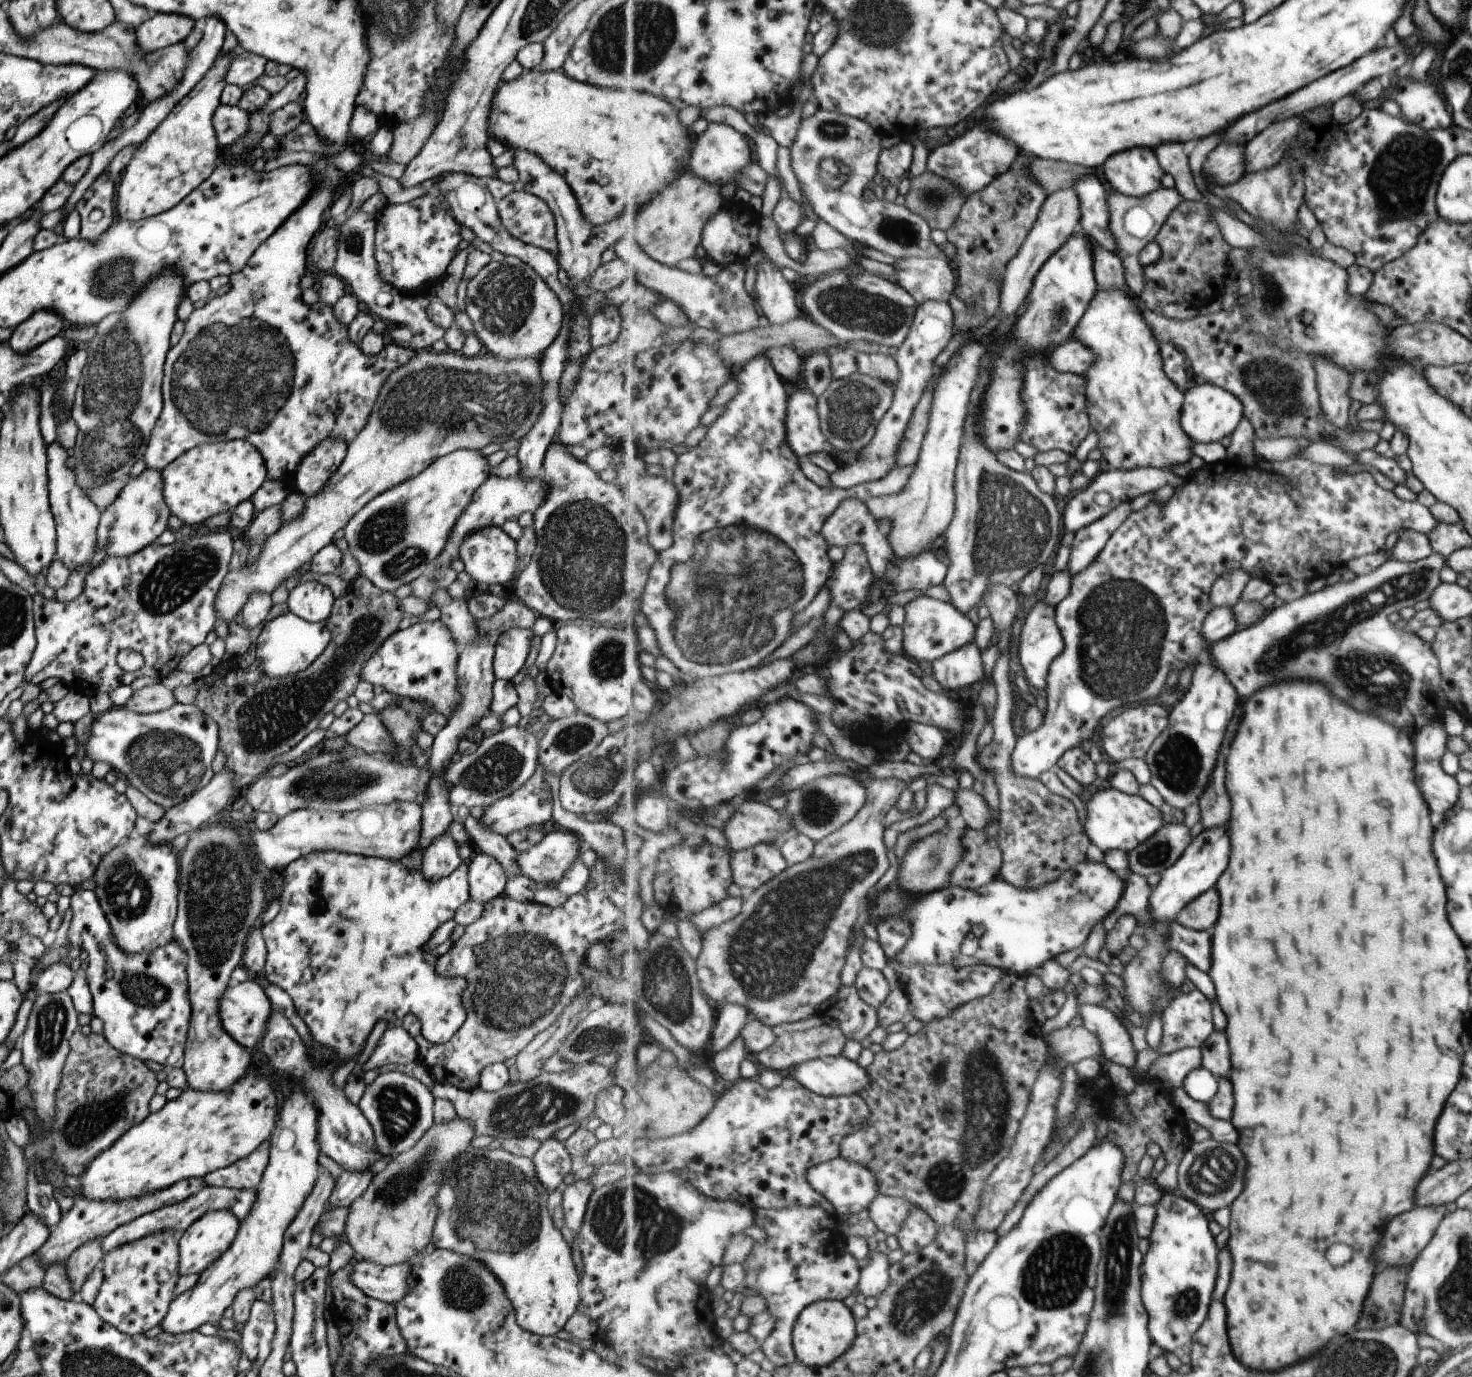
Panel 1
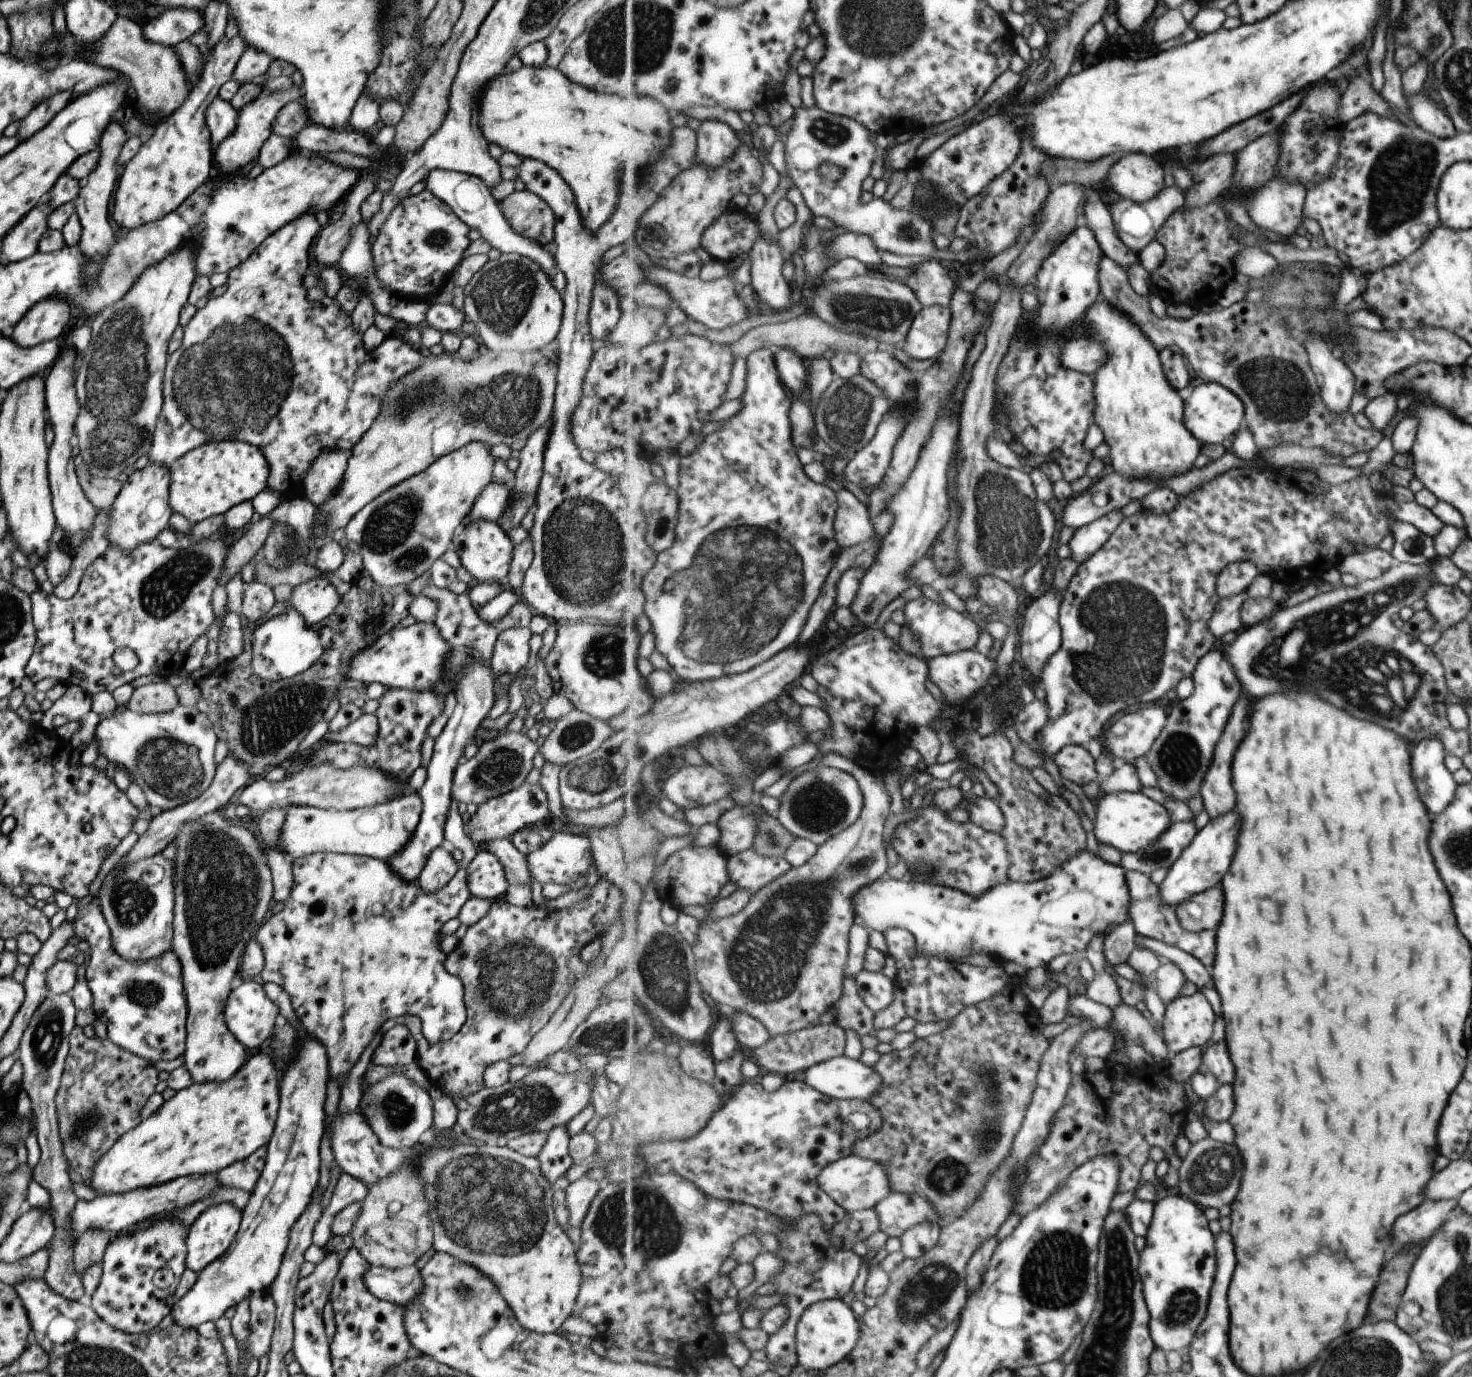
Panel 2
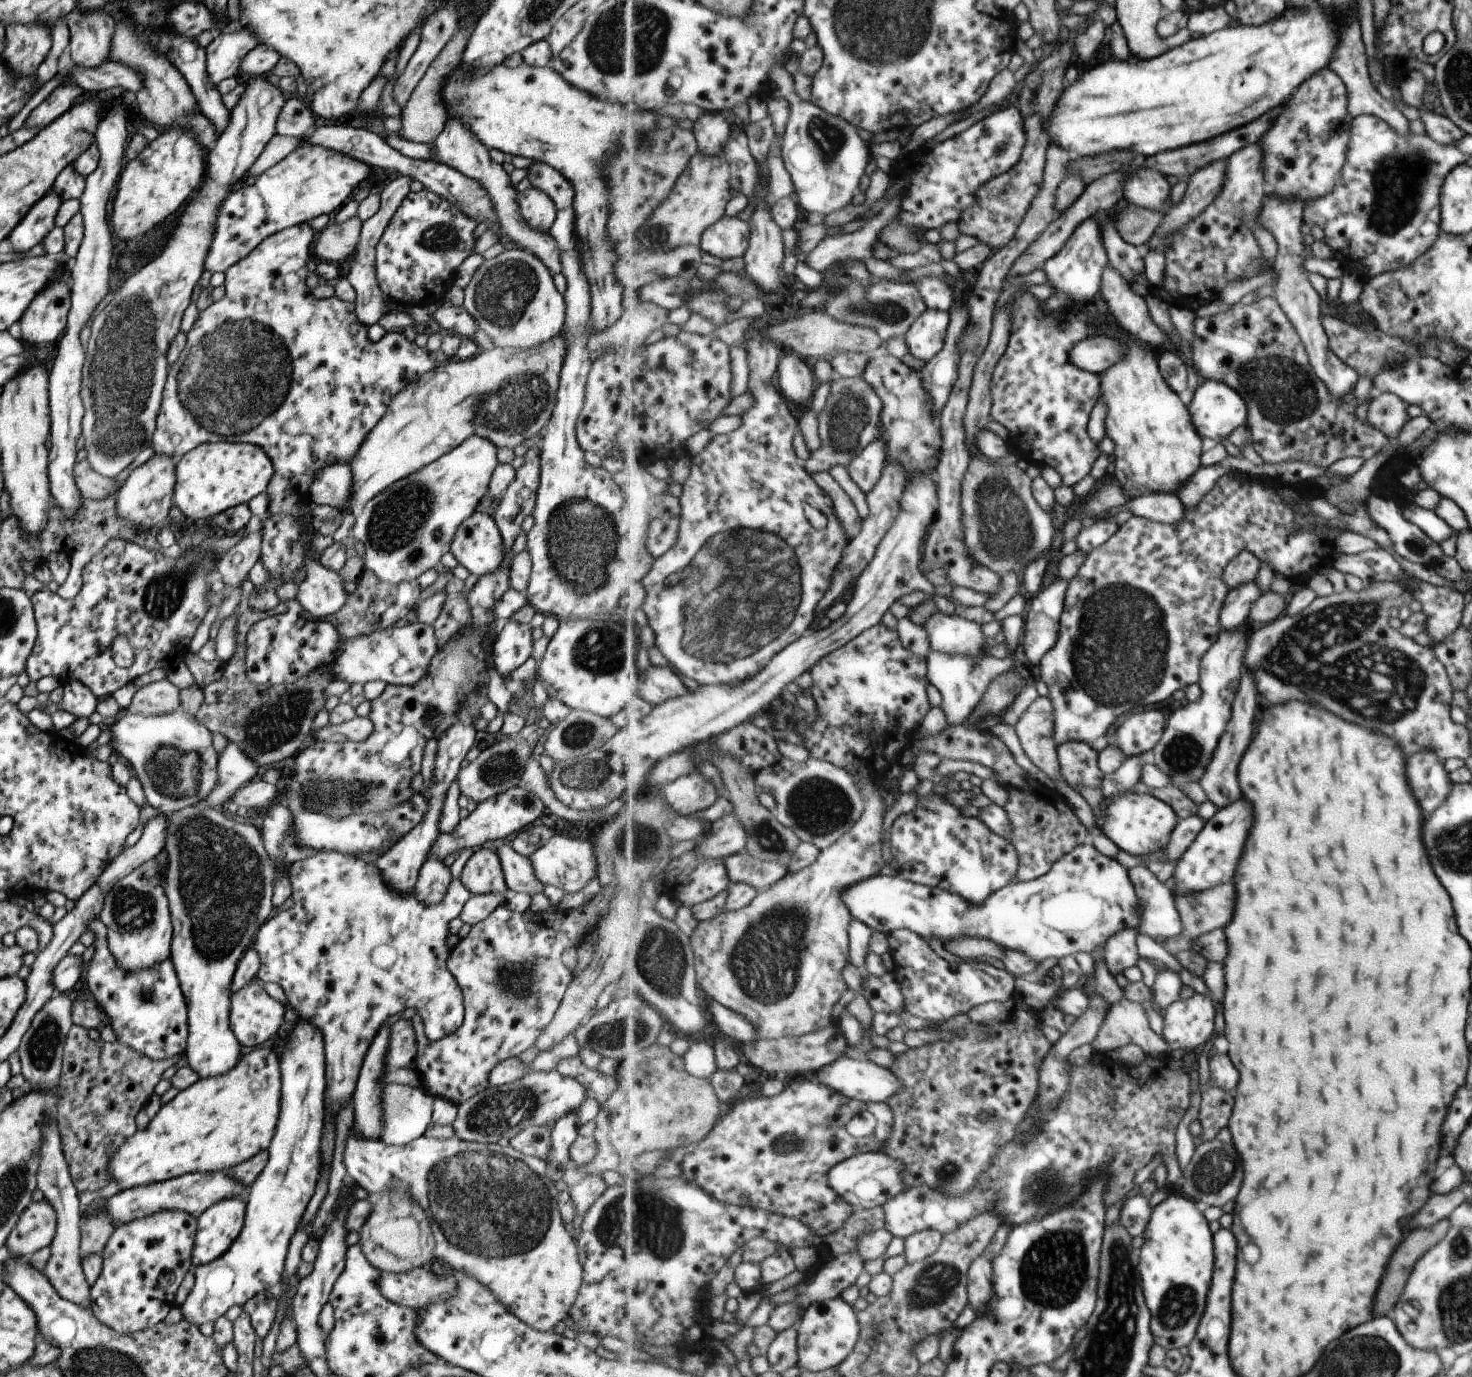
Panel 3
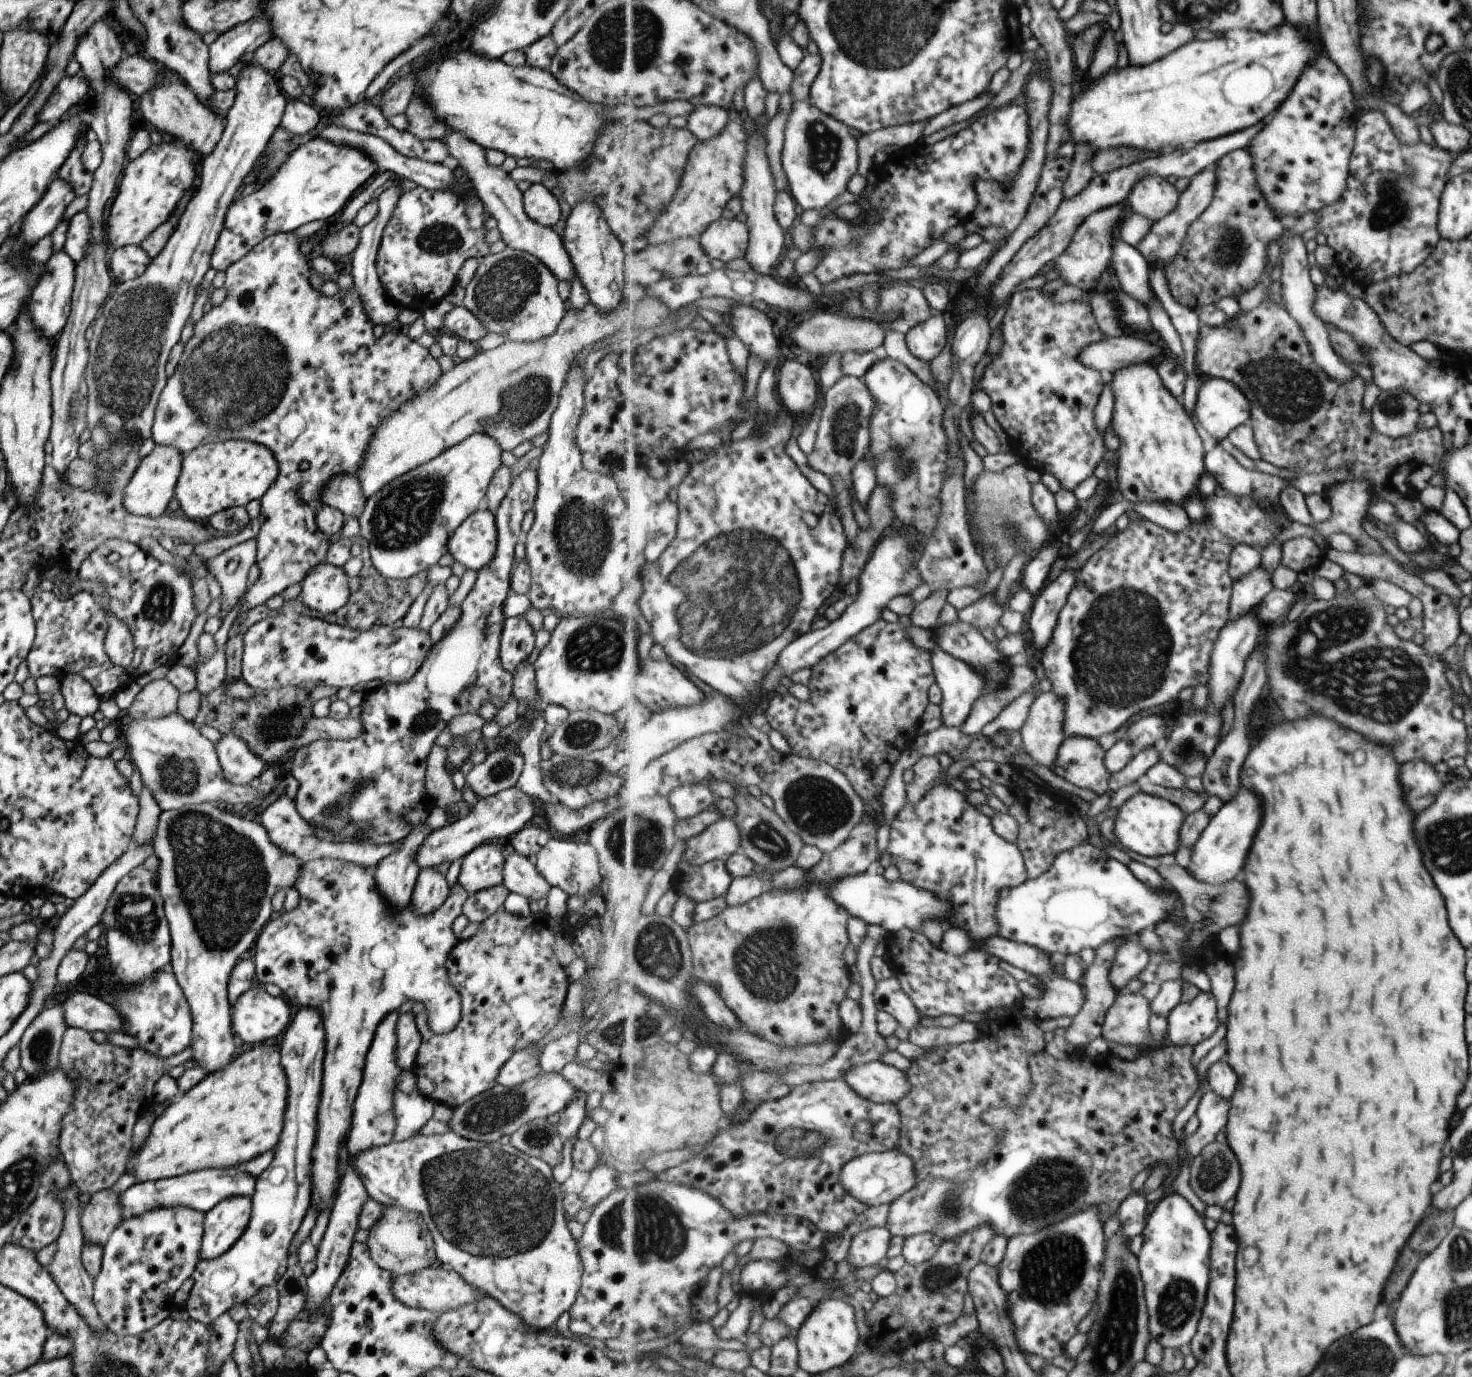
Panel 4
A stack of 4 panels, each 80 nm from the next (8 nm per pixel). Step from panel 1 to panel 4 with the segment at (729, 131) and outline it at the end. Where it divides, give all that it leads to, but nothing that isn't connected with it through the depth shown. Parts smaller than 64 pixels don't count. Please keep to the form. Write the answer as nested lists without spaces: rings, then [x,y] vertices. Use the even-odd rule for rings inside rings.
[[[700,104],[687,117],[686,126],[700,141],[706,141],[721,134],[729,121],[729,112],[726,108]]]

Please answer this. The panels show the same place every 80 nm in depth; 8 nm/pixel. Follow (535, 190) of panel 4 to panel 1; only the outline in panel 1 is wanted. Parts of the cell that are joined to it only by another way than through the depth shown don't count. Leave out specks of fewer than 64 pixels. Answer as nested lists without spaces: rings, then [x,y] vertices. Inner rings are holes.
[[[512,191],[496,203],[501,224],[512,237],[556,256],[554,218],[549,207],[527,191]]]

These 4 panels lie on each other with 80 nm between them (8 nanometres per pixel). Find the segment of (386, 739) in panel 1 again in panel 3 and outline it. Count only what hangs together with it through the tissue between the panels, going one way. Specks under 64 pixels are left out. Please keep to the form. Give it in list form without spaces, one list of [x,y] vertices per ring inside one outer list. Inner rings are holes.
[[[354,716],[341,724],[326,723],[320,729],[310,732],[315,741],[344,743],[347,741],[361,742],[372,733],[372,724],[367,717]]]

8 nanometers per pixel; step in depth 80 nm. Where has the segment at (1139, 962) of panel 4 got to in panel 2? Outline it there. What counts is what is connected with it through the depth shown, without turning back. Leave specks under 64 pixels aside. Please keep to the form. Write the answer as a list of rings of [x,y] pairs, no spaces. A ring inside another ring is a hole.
[[[1127,921],[1107,934],[1104,940],[1104,951],[1109,965],[1119,966],[1129,960],[1131,952],[1137,948],[1135,943],[1137,933],[1134,923]]]

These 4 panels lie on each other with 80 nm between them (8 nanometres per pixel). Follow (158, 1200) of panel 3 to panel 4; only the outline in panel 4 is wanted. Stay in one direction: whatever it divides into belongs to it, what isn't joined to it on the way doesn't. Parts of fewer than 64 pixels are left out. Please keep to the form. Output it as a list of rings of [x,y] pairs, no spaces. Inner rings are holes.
[[[239,1166],[203,1169],[176,1177],[157,1179],[156,1181],[136,1182],[133,1186],[118,1194],[118,1201],[122,1208],[122,1220],[159,1207],[175,1208],[176,1206],[182,1206],[206,1213],[221,1199],[243,1195],[250,1197],[253,1194],[255,1183],[256,1177],[252,1177],[249,1173],[240,1169]]]

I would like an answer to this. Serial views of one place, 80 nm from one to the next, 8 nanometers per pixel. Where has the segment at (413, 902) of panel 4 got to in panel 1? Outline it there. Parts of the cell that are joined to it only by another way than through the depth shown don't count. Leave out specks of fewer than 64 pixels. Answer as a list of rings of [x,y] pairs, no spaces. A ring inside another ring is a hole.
[[[448,830],[436,838],[424,851],[418,866],[427,880],[439,880],[449,876],[461,864],[457,855],[459,846],[448,836]]]

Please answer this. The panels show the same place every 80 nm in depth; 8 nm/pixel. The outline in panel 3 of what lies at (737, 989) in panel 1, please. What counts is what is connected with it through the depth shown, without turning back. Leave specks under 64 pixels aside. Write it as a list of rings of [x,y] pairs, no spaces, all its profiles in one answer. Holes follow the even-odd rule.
[[[871,779],[867,781],[860,780],[857,785],[861,786],[861,792],[866,796],[866,807],[865,814],[862,814],[861,820],[856,825],[853,825],[851,832],[845,834],[843,838],[840,838],[839,841],[832,844],[829,848],[823,849],[817,862],[814,862],[811,866],[797,872],[789,871],[779,882],[776,882],[766,890],[760,891],[745,908],[736,911],[726,910],[711,920],[701,921],[690,936],[695,953],[696,977],[702,990],[711,999],[720,1002],[723,1006],[745,1015],[745,1018],[756,1026],[756,1029],[760,1032],[761,1039],[779,1040],[785,1037],[799,1037],[822,1031],[827,1027],[831,1027],[832,1024],[833,1026],[838,1025],[838,1022],[833,1018],[833,1008],[841,1000],[845,990],[849,989],[848,982],[844,977],[844,969],[850,963],[850,936],[848,930],[854,919],[852,911],[849,910],[849,907],[843,900],[843,892],[845,889],[851,888],[851,885],[856,885],[866,878],[877,876],[879,870],[882,867],[885,868],[885,865],[883,865],[883,844],[881,839],[884,832],[885,813],[891,803],[890,798],[879,795]]]

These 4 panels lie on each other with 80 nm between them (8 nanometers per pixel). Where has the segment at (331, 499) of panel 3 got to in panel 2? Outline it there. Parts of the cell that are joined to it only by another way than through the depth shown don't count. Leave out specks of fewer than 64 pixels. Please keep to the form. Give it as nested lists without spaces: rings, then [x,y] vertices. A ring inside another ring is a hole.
[[[322,451],[307,469],[302,480],[303,495],[316,507],[337,492],[341,484],[349,452]]]

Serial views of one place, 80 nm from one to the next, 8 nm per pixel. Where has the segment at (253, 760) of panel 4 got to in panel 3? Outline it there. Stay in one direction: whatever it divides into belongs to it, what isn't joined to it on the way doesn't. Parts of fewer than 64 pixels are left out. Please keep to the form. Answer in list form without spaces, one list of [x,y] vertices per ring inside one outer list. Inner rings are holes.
[[[227,741],[216,757],[216,771],[216,787],[196,807],[217,806],[229,800],[240,786],[254,780],[262,772],[233,741]]]

